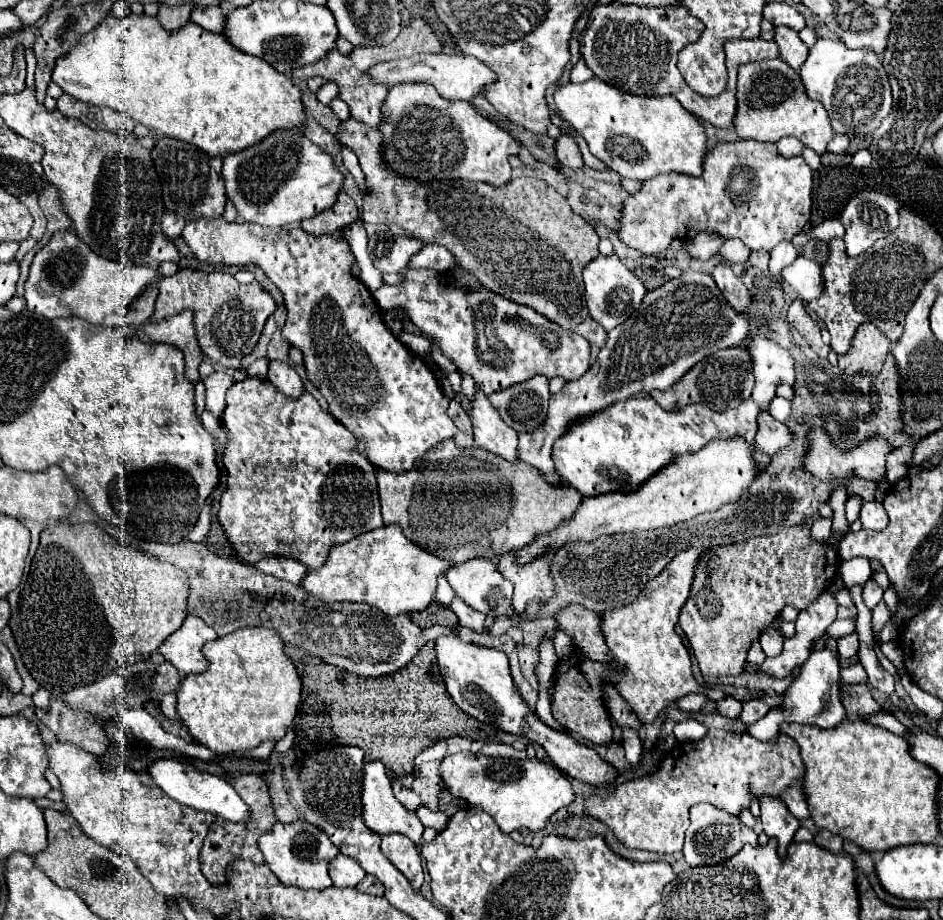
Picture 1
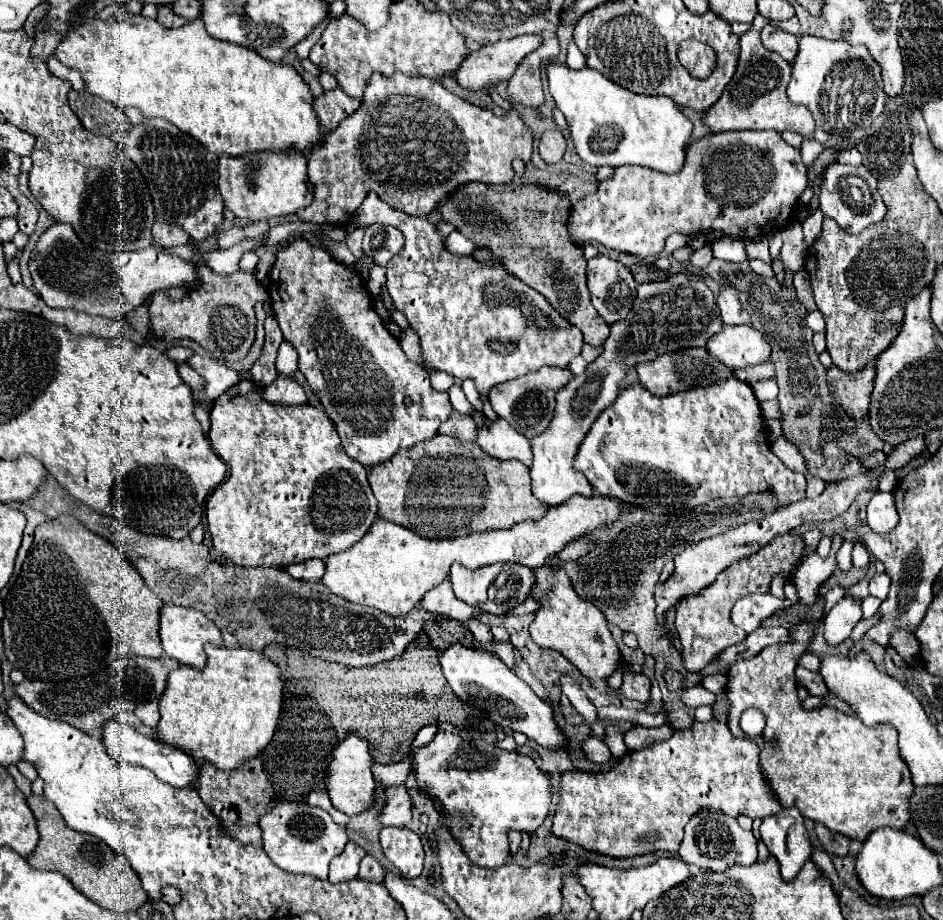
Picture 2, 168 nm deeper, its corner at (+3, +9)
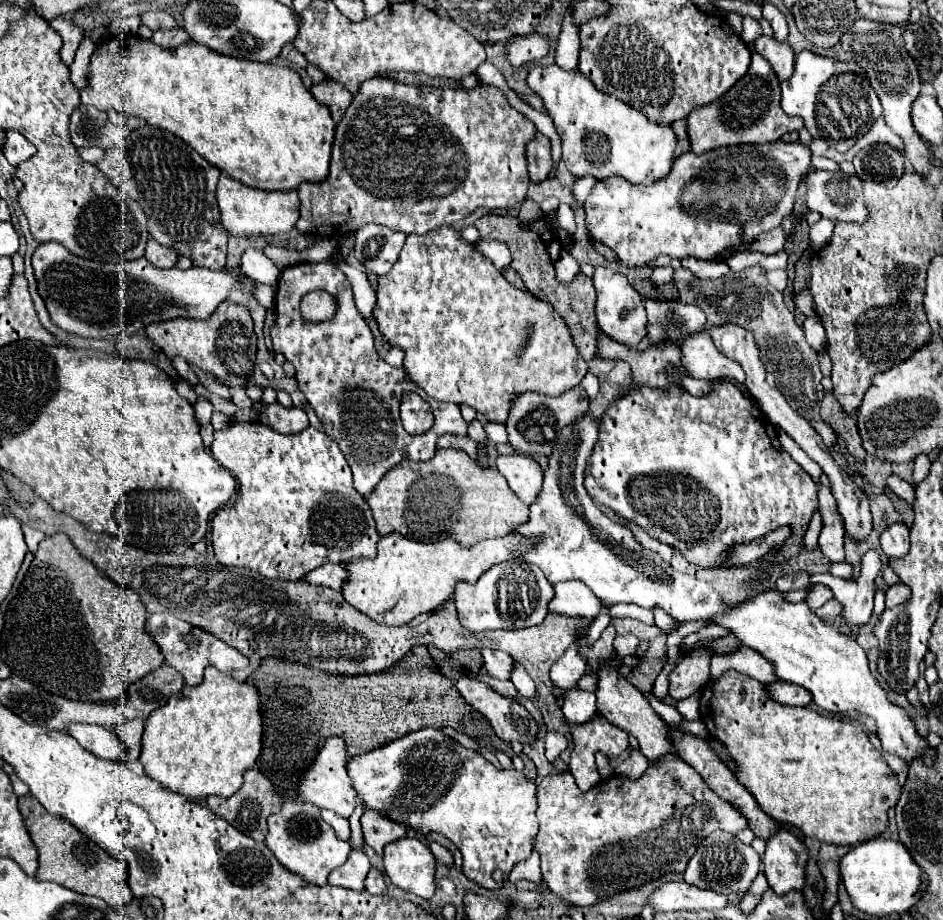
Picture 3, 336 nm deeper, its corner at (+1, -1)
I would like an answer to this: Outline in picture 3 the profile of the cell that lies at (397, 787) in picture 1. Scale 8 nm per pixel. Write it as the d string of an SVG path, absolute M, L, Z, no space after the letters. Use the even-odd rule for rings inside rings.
M368 810L362 816L362 832L364 832L364 840L378 854L382 854L384 844L400 840L406 836L406 826L400 822L392 822L390 818L382 816L380 810Z

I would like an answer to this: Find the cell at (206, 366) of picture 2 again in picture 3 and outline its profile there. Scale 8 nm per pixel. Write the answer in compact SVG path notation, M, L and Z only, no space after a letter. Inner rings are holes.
M174 358L174 360L172 360L172 364L174 364L176 372L178 372L182 378L186 378L192 386L196 386L196 384L198 384L198 376L190 370L190 366L188 366L188 362L186 362L184 358Z

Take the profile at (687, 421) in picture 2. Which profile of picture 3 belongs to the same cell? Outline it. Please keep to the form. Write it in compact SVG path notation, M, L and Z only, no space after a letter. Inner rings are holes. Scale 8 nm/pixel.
M732 382L718 384L708 398L696 398L678 388L672 392L648 386L630 390L602 416L584 486L596 504L604 504L618 516L636 522L652 538L680 550L686 560L700 566L714 566L730 544L756 540L788 524L794 530L792 538L766 558L796 556L812 512L818 508L818 490L810 474L782 450L774 424L768 418L764 422L764 418L760 408Z

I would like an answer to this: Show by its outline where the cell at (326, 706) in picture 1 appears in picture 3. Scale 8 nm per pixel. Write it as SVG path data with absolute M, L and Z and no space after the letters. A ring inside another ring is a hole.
M426 648L408 652L398 666L392 666L386 672L366 676L312 676L308 670L290 666L282 658L264 658L252 676L254 678L248 678L246 682L258 686L264 718L258 768L274 782L274 790L282 798L298 800L298 794L292 792L294 784L300 782L328 736L342 736L350 756L360 756L364 750L376 750L376 746L394 742L420 728L440 730L450 726L478 742L492 738L488 720L460 698L452 680L442 676Z

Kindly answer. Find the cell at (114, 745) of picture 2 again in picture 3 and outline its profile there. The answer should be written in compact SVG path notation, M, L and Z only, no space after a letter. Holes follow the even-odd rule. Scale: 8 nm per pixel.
M70 724L68 734L102 760L122 762L124 758L124 744L114 730L98 724Z

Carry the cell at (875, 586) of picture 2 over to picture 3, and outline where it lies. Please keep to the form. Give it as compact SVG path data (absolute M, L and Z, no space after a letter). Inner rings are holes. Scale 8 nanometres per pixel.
M898 582L894 586L886 586L886 608L894 608L894 606L906 602L908 598L910 598L910 590L902 582Z

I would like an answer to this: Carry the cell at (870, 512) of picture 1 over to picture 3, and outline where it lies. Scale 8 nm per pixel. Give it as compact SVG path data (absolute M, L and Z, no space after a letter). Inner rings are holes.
M900 522L888 524L888 528L880 534L880 546L888 558L900 558L908 552L908 526Z

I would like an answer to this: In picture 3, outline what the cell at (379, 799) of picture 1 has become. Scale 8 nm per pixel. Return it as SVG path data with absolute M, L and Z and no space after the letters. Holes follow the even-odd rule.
M340 736L328 738L326 744L322 746L322 750L318 752L316 760L312 762L312 766L306 770L302 780L296 784L298 798L302 798L304 802L312 802L318 808L328 808L328 810L336 812L338 816L350 818L350 814L356 808L356 790L352 786L352 780L348 778L346 764L348 764L348 754L346 754L344 740Z

